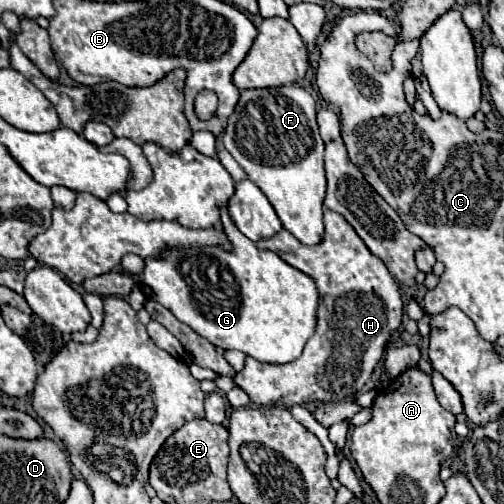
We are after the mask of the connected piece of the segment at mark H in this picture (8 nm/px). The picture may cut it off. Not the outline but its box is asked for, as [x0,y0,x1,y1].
[235,210,403,406]

